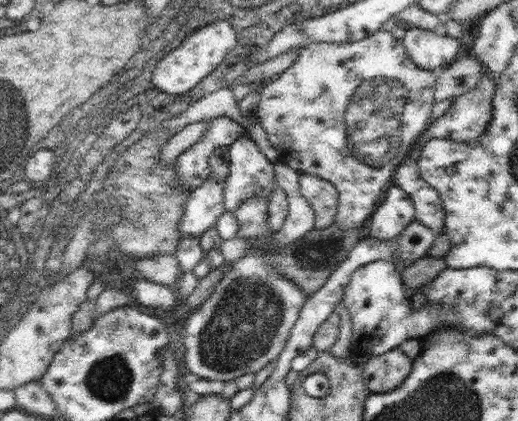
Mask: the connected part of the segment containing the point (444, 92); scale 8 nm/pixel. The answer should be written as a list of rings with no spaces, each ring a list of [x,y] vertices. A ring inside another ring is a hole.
[[[476,57],[456,59],[450,66],[439,71],[435,83],[435,101],[461,96],[474,89],[482,76],[484,67]]]

